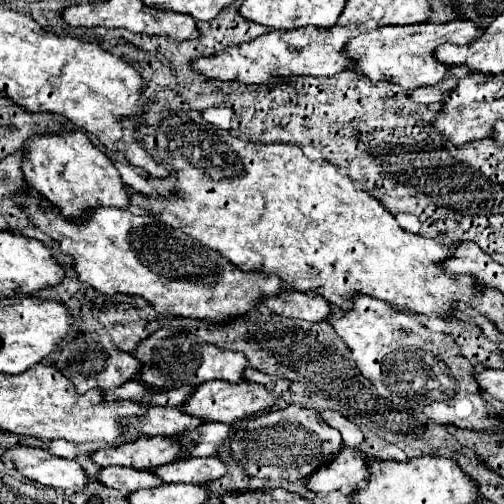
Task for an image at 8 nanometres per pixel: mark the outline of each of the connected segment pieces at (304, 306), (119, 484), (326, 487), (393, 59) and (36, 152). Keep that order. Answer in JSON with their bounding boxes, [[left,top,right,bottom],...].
[[264,290,332,322],[96,466,162,492],[304,448,368,494],[344,20,482,90],[22,132,130,222]]

